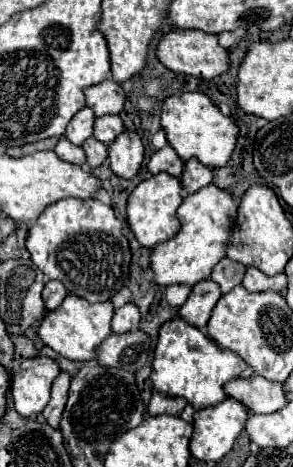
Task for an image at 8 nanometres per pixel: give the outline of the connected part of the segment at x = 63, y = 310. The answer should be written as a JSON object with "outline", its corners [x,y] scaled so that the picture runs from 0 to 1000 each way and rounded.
{"outline":[[[232,632],[212,653],[184,666],[164,666],[150,683],[137,687],[130,717],[150,730],[150,739],[177,743],[198,760],[246,769],[246,773],[314,773],[334,764],[334,747],[348,730],[382,713],[375,687],[382,687],[389,657],[375,645],[355,649],[307,649],[280,636]]]}

